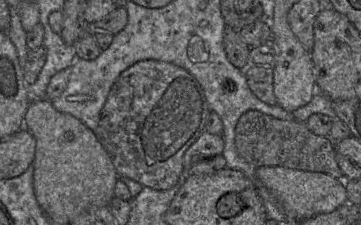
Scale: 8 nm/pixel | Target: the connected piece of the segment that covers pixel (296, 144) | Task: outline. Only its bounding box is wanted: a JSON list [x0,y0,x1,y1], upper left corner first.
[235,110,343,180]

